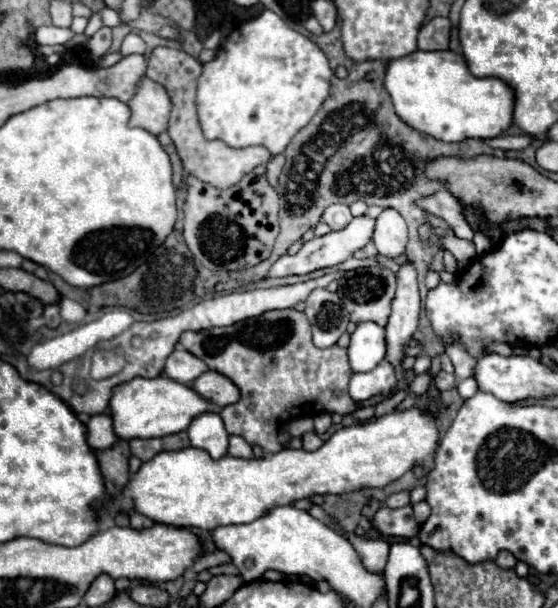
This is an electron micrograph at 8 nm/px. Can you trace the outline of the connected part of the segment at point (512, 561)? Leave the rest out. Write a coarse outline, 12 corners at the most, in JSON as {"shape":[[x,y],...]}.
{"shape":[[499,552],[495,564],[499,568],[511,570],[517,558],[511,552]]}

